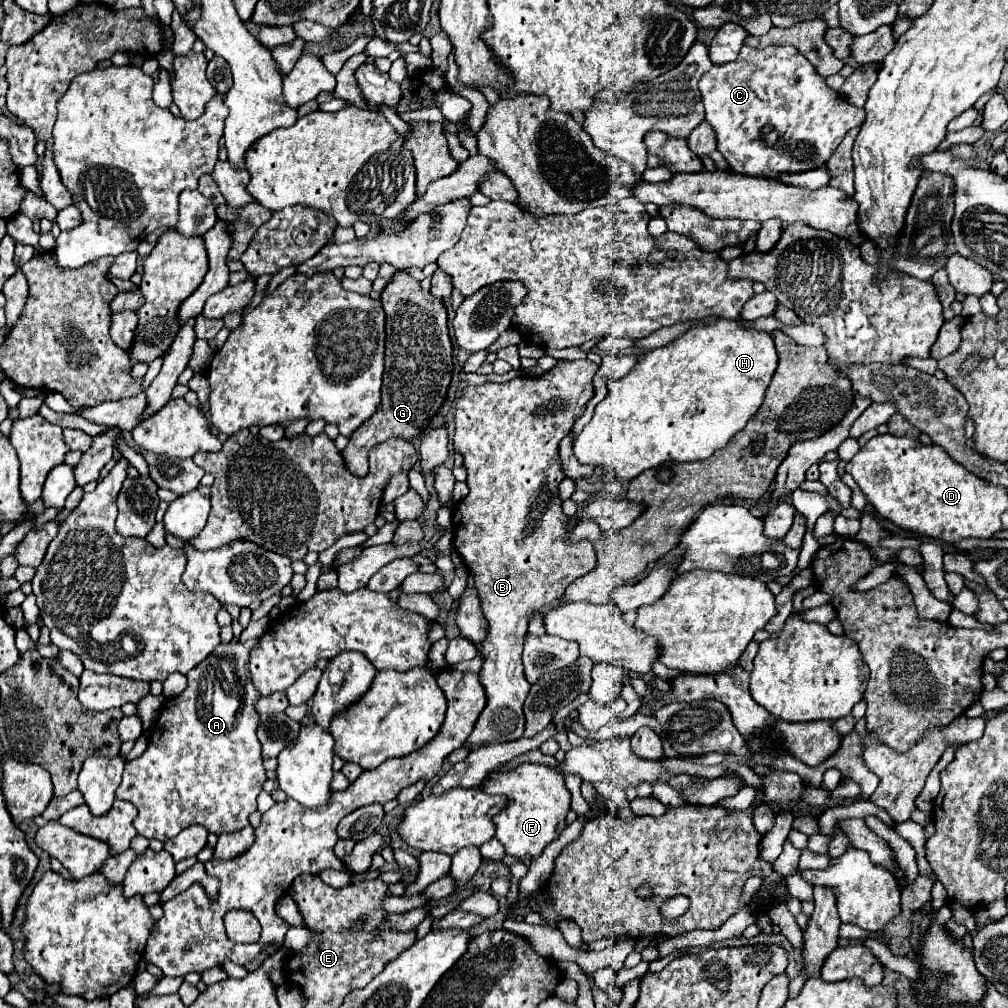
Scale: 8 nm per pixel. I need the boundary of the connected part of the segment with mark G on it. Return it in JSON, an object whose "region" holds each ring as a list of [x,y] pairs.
{"region":[[[398,270],[394,280],[380,296],[386,312],[386,368],[382,404],[378,412],[350,436],[350,442],[342,452],[346,468],[354,476],[368,474],[368,454],[376,444],[386,442],[388,438],[406,438],[412,442],[430,426],[432,418],[446,402],[448,386],[452,382],[452,368],[440,366],[454,366],[452,340],[448,334],[448,312],[442,300],[422,292],[418,286],[420,284],[414,278]]]}

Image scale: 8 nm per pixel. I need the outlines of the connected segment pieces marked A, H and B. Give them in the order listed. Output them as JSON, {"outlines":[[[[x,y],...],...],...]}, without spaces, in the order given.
{"outlines":[[[[256,640],[244,644],[220,644],[204,662],[190,670],[186,674],[188,688],[180,696],[164,702],[154,732],[148,738],[146,752],[126,762],[116,798],[128,800],[138,808],[134,828],[148,840],[156,838],[166,842],[192,824],[200,824],[212,834],[238,832],[250,824],[248,816],[256,812],[256,798],[268,780],[262,766],[260,742],[256,738],[260,716],[254,710],[254,702],[260,698],[260,694],[248,676],[248,650],[252,650],[252,646],[256,646]]],[[[718,320],[710,326],[694,326],[690,328],[686,334],[682,334],[680,338],[676,338],[674,342],[662,346],[662,348],[656,348],[656,350],[648,350],[642,354],[642,358],[638,360],[638,364],[620,380],[608,380],[608,396],[596,406],[594,410],[594,416],[592,420],[584,426],[582,434],[574,440],[574,454],[578,458],[578,462],[582,464],[594,464],[594,466],[604,466],[608,470],[614,470],[616,478],[632,478],[632,476],[638,476],[642,474],[644,470],[648,468],[654,468],[654,466],[660,466],[664,462],[692,462],[692,460],[706,460],[712,452],[724,448],[730,438],[742,430],[746,426],[746,422],[754,416],[754,412],[760,408],[762,400],[764,400],[764,394],[766,394],[766,388],[770,386],[770,380],[772,380],[772,374],[778,366],[778,356],[776,356],[776,348],[774,348],[774,340],[768,332],[758,332],[758,330],[746,330],[742,328],[736,320]]],[[[588,358],[572,362],[558,360],[556,368],[548,370],[540,378],[518,376],[504,384],[484,382],[480,386],[468,386],[456,404],[454,448],[464,456],[470,494],[454,506],[454,550],[462,556],[466,568],[476,576],[476,592],[490,626],[490,634],[482,644],[484,666],[480,670],[480,684],[486,692],[486,708],[468,738],[468,744],[474,748],[496,742],[512,742],[524,736],[526,720],[522,706],[526,694],[530,692],[530,684],[524,678],[522,642],[526,638],[528,616],[560,598],[568,584],[596,566],[596,554],[590,542],[580,542],[576,546],[568,542],[570,532],[566,526],[570,518],[562,514],[562,502],[558,498],[558,484],[564,480],[558,444],[584,414],[586,404],[594,396],[592,378],[598,368],[600,366]]]]}

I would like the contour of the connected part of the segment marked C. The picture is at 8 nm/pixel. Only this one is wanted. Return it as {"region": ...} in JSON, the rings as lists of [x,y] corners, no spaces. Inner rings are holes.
{"region":[[[744,46],[734,62],[726,62],[724,66],[714,64],[710,72],[702,76],[698,88],[706,108],[706,120],[718,138],[718,150],[730,168],[740,174],[778,178],[782,174],[800,174],[824,166],[848,130],[864,122],[864,108],[852,106],[834,92],[794,46],[768,46],[762,50]]]}

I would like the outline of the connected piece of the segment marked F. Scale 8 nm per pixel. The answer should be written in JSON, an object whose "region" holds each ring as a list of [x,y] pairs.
{"region":[[[522,764],[510,772],[494,774],[494,778],[490,778],[490,782],[484,780],[480,788],[488,794],[504,794],[510,798],[510,804],[494,816],[496,838],[510,856],[534,860],[566,828],[566,814],[572,796],[564,784],[564,776],[548,766]]]}

